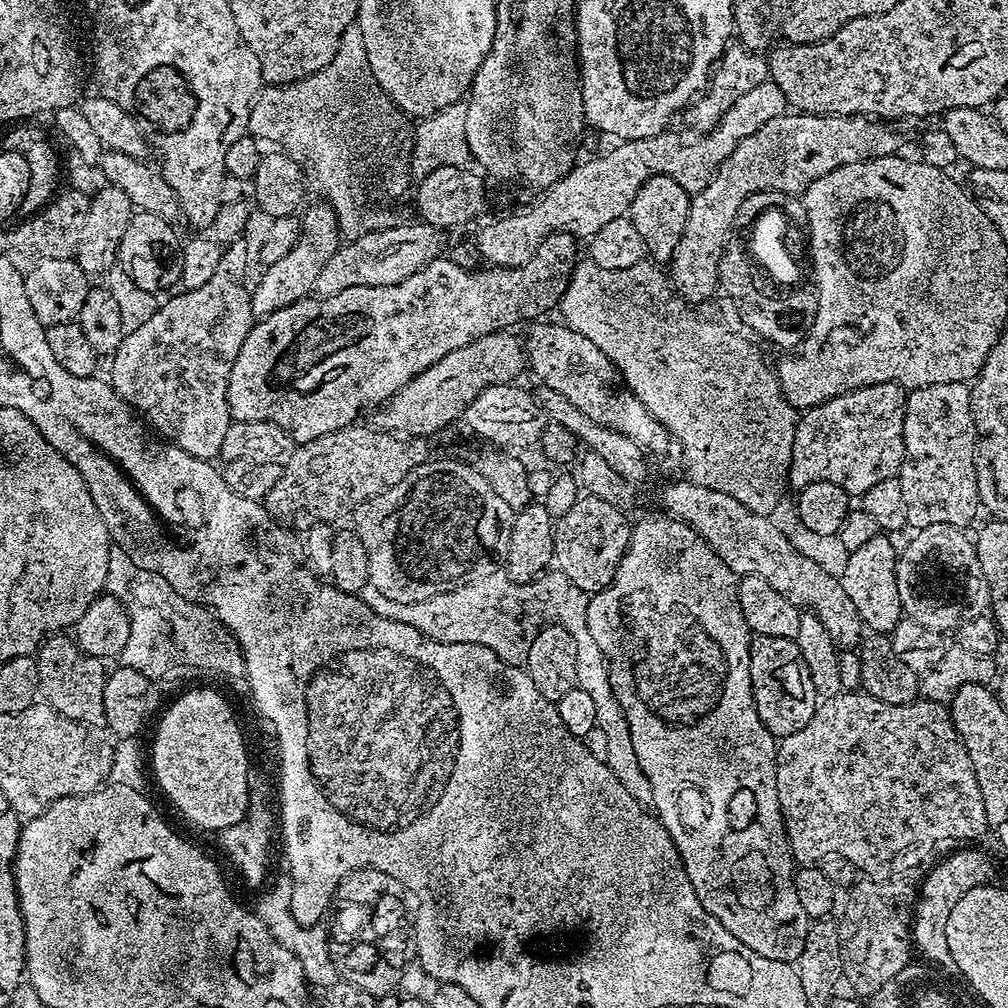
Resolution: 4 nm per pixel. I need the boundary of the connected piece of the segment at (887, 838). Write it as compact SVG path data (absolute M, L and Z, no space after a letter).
M841 690L836 696L823 697L814 710L814 718L802 726L802 730L783 737L776 746L776 781L778 782L778 802L784 815L784 829L788 835L788 845L792 847L792 859L797 865L812 866L822 857L837 852L856 867L857 873L868 878L890 880L911 873L939 844L947 840L956 842L976 842L980 835L988 832L986 806L982 802L982 790L966 754L966 746L952 721L952 713L943 703L919 698L908 705L890 705L870 697L864 691L846 692Z

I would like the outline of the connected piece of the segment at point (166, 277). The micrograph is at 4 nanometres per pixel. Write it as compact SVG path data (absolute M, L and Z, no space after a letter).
M133 211L130 222L120 239L118 264L134 278L134 286L143 292L160 294L163 288L179 285L182 274L182 258L178 254L182 247L181 237L176 237L173 225L158 214Z

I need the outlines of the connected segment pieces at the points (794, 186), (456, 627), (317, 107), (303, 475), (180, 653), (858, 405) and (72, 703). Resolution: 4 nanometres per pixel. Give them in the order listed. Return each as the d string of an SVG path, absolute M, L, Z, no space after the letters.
M788 115L770 118L770 122L754 134L742 138L730 158L726 158L710 178L706 190L689 199L686 230L682 230L682 238L670 261L672 286L685 301L704 300L712 291L717 291L718 262L729 247L731 224L747 196L755 192L785 192L787 196L796 196L805 192L810 182L822 178L822 174L830 174L830 170L838 170L838 166L870 160L873 156L895 156L903 149L900 147L904 136L896 129L899 127L880 118Z
M492 570L483 576L477 576L468 584L458 586L454 590L446 590L446 594L434 594L434 598L426 598L422 602L393 602L386 594L378 594L370 583L358 593L360 599L370 606L382 618L390 618L394 622L406 622L406 626L414 626L423 636L438 642L462 642L486 646L498 654L507 664L527 665L530 642L534 642L537 632L546 624L561 624L574 638L578 650L578 687L586 690L594 701L596 726L606 734L606 763L608 769L622 782L622 786L633 794L648 792L646 774L638 766L634 748L630 742L630 730L626 726L626 718L612 696L612 687L608 682L608 664L604 661L602 650L598 650L598 642L590 638L590 630L586 626L586 610L589 593L578 590L558 570L548 570L529 580L527 584L517 584L503 571Z
M356 23L342 34L338 50L325 68L293 84L265 87L252 104L248 123L248 132L257 141L273 140L276 146L289 149L304 147L308 151L308 160L324 191L323 199L334 210L345 241L356 240L362 234L376 232L379 228L393 227L392 212L380 205L380 196L396 196L410 181L413 131L413 121L384 93L382 86L378 86L370 70L370 62L366 62L362 30Z
M379 426L339 428L322 438L297 444L290 462L282 465L280 477L262 502L270 515L285 528L307 530L318 523L335 522L339 516L355 513L356 507L386 490L398 486L410 470L422 466L433 455L423 436L405 438Z
M112 547L110 558L106 561L107 595L112 596L122 604L130 620L129 637L126 646L122 646L118 657L119 663L130 670L138 670L138 674L146 674L149 680L157 681L176 668L192 668L200 670L210 676L218 678L239 678L244 676L244 655L237 644L237 640L227 630L211 611L205 606L192 603L183 598L166 578L152 570L142 570L131 560L126 550Z
M882 382L830 398L807 409L797 419L794 430L794 450L788 471L788 482L799 490L814 482L829 480L852 493L868 489L870 478L897 478L904 461L904 402L906 390L894 382Z
M53 634L40 645L34 659L40 675L38 696L43 703L74 722L88 725L89 729L96 730L104 724L102 690L106 667L101 657L83 652L71 635Z

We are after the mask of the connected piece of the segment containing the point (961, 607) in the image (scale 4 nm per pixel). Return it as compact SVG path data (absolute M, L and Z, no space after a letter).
M926 526L915 533L916 536L899 553L896 561L896 585L898 598L909 620L922 626L930 626L930 630L948 634L962 622L970 622L974 618L985 615L989 611L988 584L984 581L982 566L978 566L976 545L971 535L963 528L954 526Z

